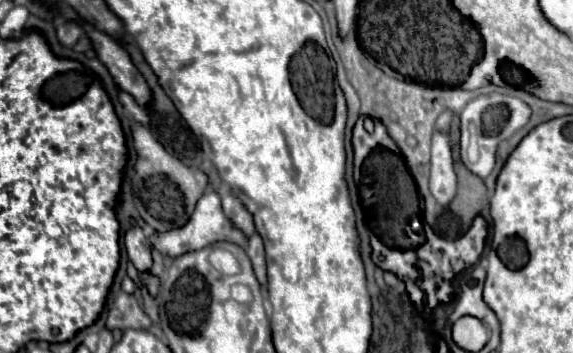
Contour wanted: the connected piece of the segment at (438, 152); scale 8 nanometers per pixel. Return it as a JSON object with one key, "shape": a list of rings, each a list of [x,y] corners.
{"shape":[[[433,132],[431,146],[431,176],[429,176],[431,194],[437,198],[441,206],[447,206],[457,190],[457,174],[453,168],[453,152],[451,140],[445,132]]]}

